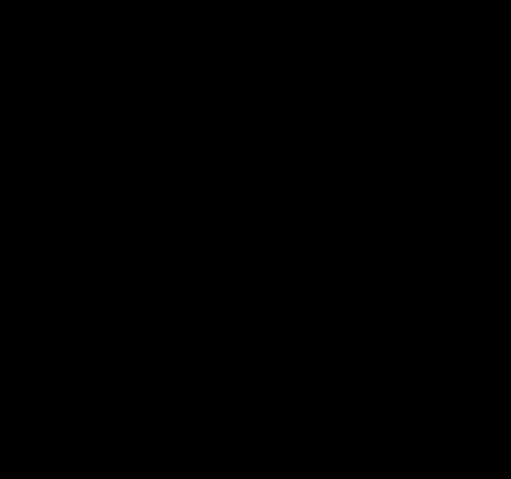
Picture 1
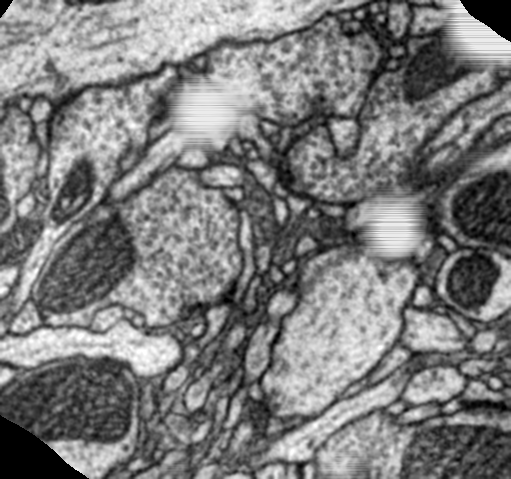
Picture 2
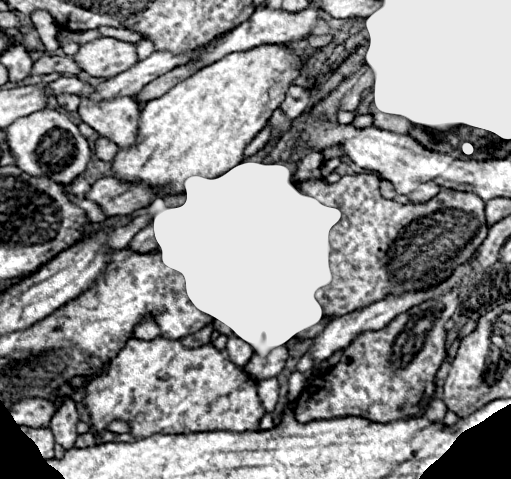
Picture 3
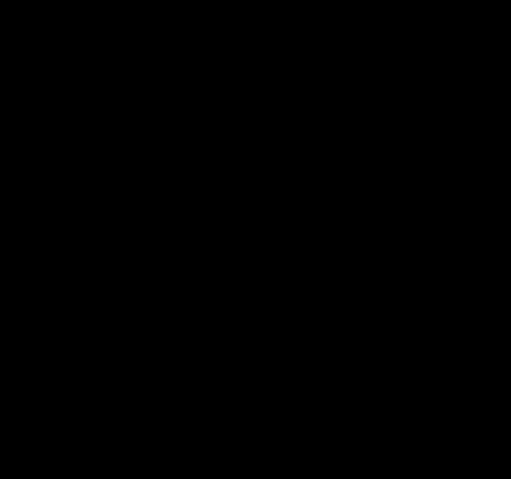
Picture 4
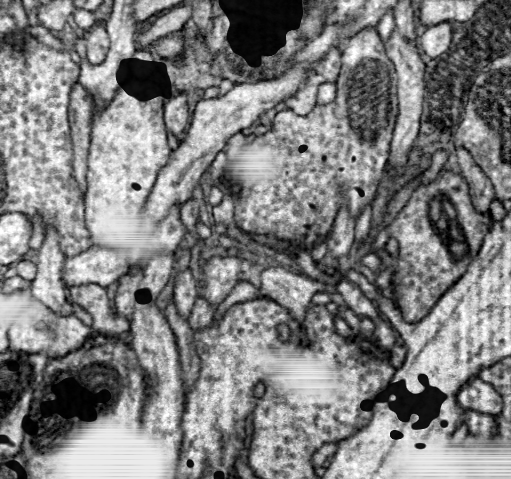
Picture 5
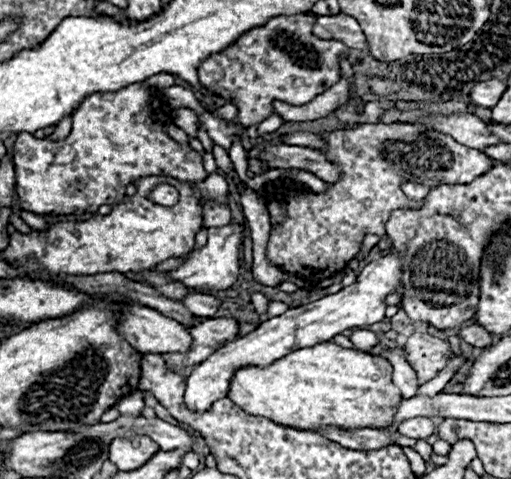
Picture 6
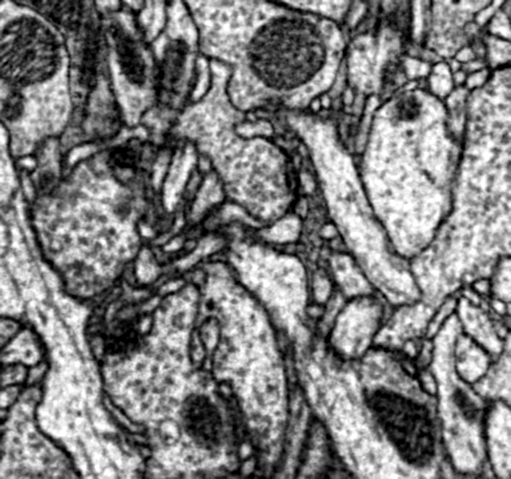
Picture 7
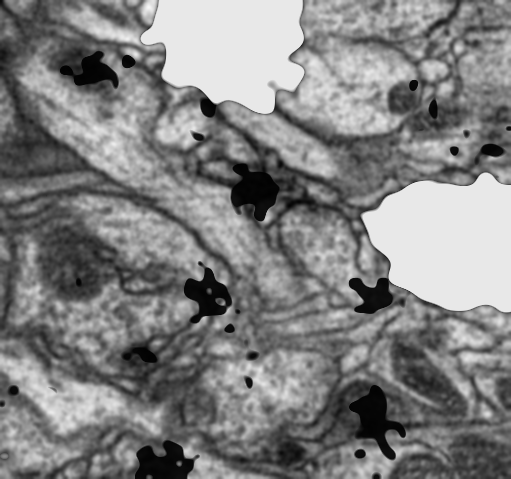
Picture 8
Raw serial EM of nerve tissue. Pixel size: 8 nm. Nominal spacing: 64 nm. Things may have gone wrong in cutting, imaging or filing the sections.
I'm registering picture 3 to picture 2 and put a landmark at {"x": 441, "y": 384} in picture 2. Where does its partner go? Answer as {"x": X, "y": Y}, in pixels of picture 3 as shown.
{"x": 107, "y": 58}

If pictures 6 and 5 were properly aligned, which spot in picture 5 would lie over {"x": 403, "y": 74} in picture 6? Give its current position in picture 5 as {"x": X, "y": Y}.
{"x": 444, "y": 121}

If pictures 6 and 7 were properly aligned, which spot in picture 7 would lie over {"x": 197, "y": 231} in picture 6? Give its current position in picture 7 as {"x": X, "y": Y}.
{"x": 246, "y": 297}

